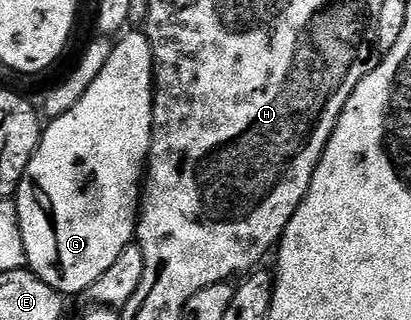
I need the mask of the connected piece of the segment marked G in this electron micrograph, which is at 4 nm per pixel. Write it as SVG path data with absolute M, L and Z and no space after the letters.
M126 32L113 43L113 50L108 62L100 72L92 86L84 93L71 111L65 112L59 118L49 119L48 125L43 129L42 139L28 164L22 183L18 185L16 205L18 207L18 219L20 220L22 235L24 236L24 248L26 252L26 266L44 284L48 284L53 290L63 296L89 291L90 286L116 264L116 256L124 252L124 248L135 241L138 229L138 215L140 213L140 199L144 189L144 175L148 169L150 156L150 139L154 136L154 52L150 47L150 39L145 33L130 34Z

